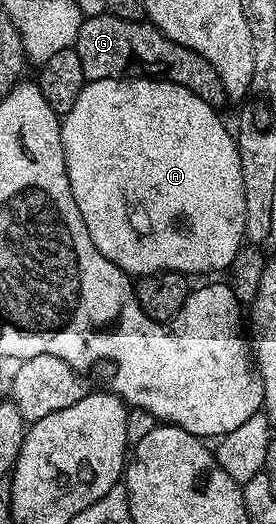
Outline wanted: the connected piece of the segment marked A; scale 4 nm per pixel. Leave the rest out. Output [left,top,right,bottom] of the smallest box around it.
[60,77,246,277]

